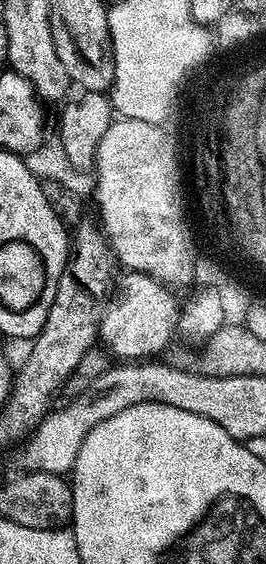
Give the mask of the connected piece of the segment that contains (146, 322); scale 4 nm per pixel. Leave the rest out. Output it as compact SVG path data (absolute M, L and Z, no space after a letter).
M132 271L125 275L122 285L120 280L116 291L106 301L98 334L100 344L112 355L119 356L119 361L142 362L157 357L154 355L164 351L166 343L176 336L180 304L174 301L175 293L167 285L159 284L150 276Z

